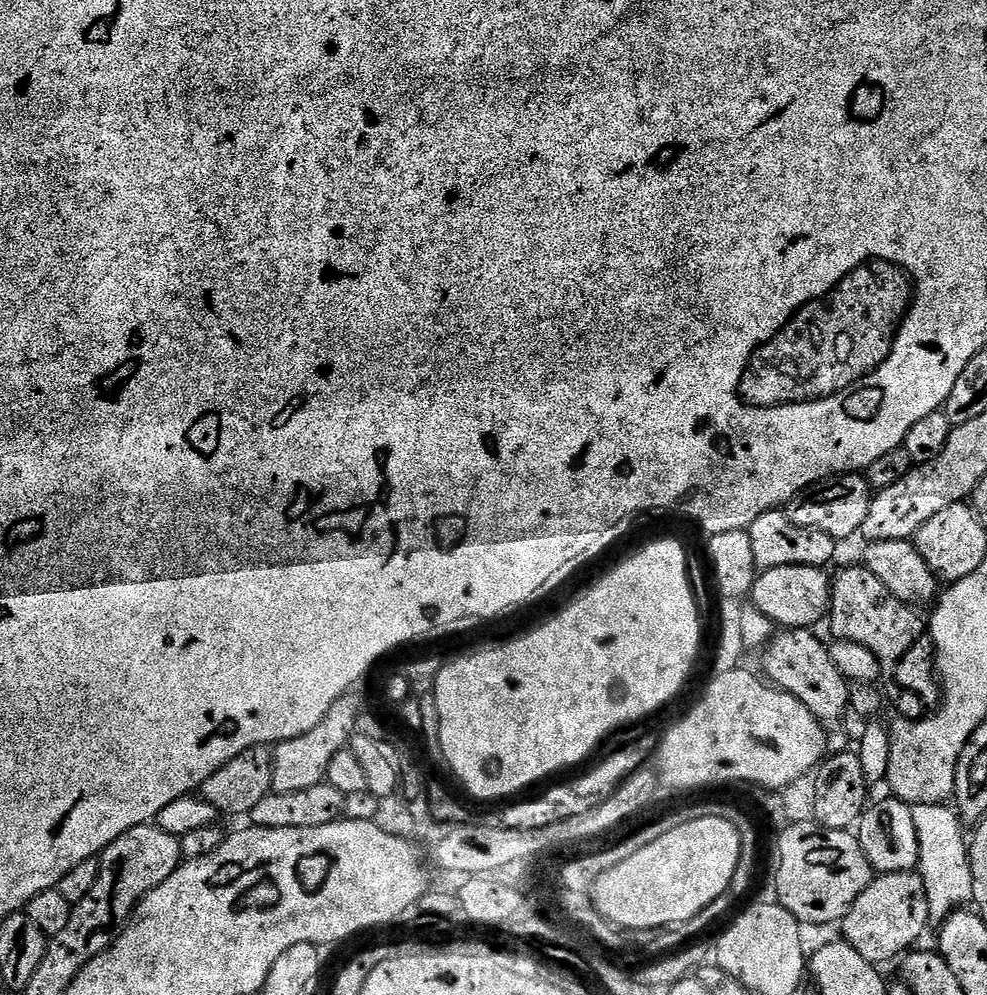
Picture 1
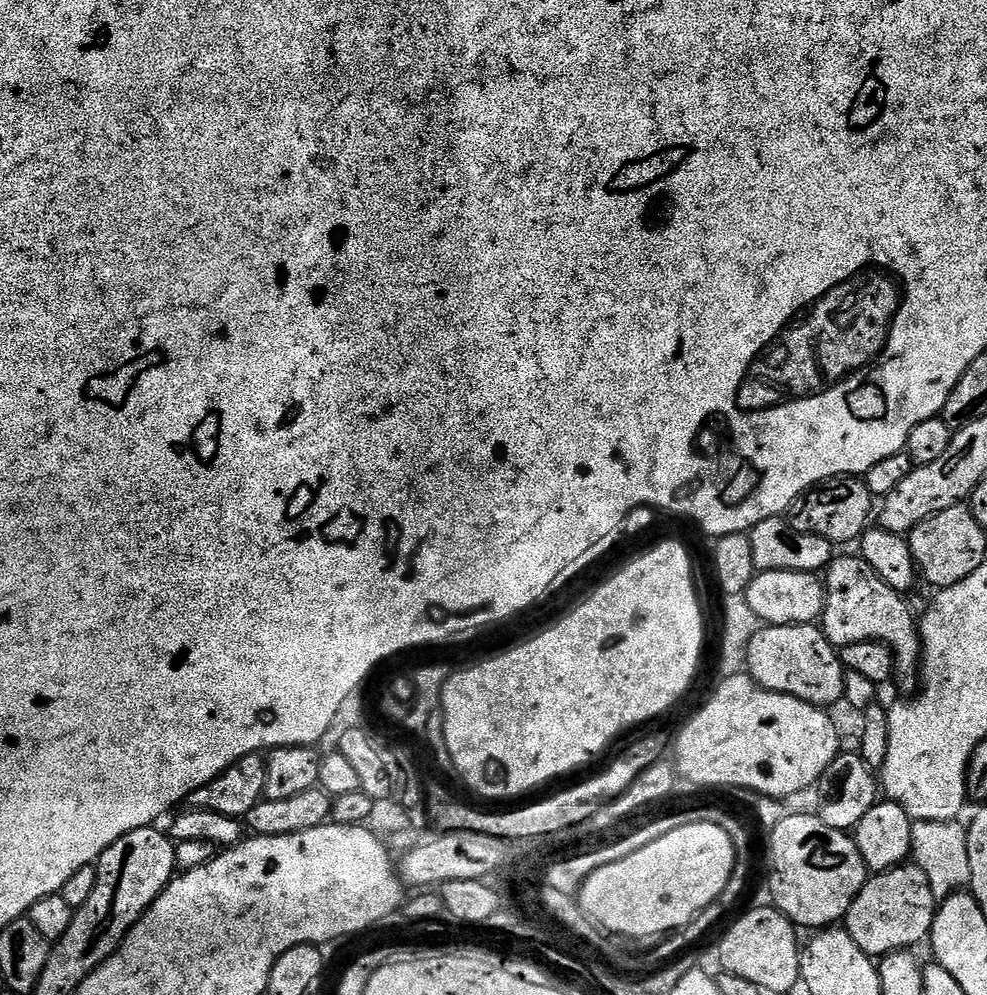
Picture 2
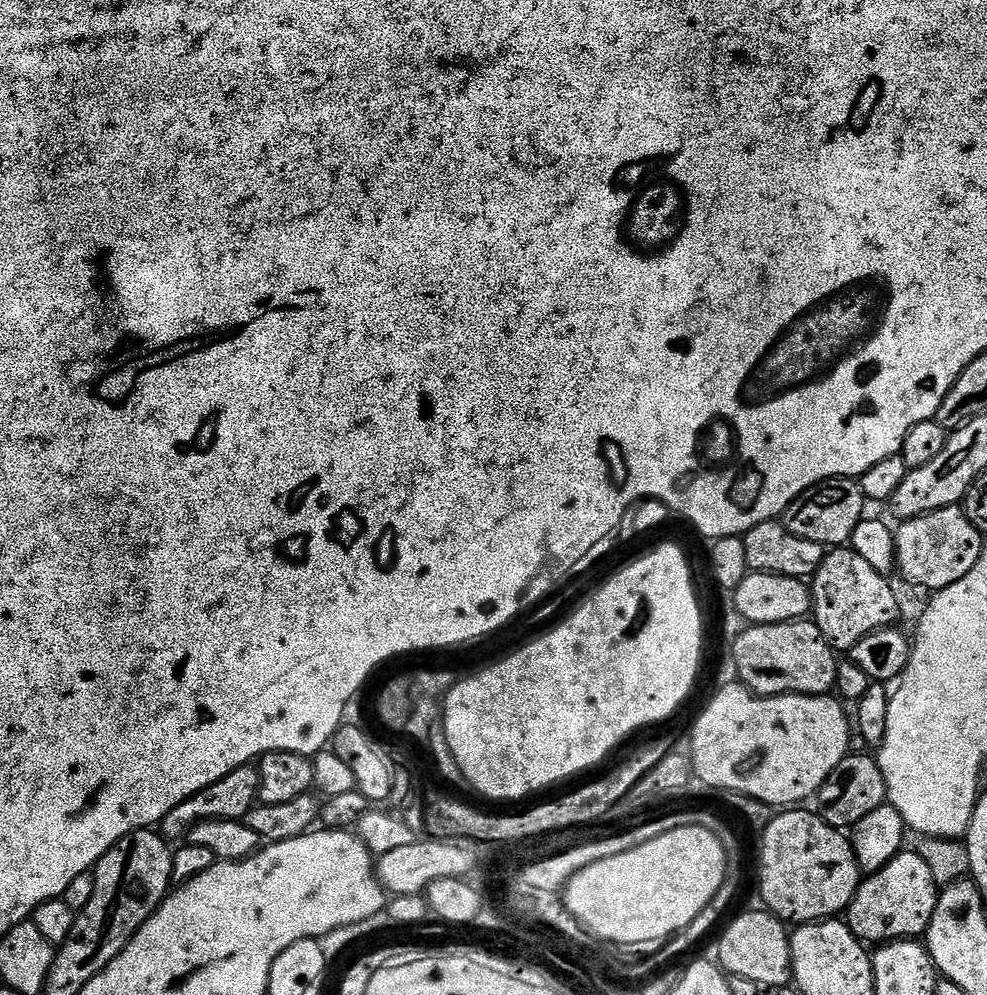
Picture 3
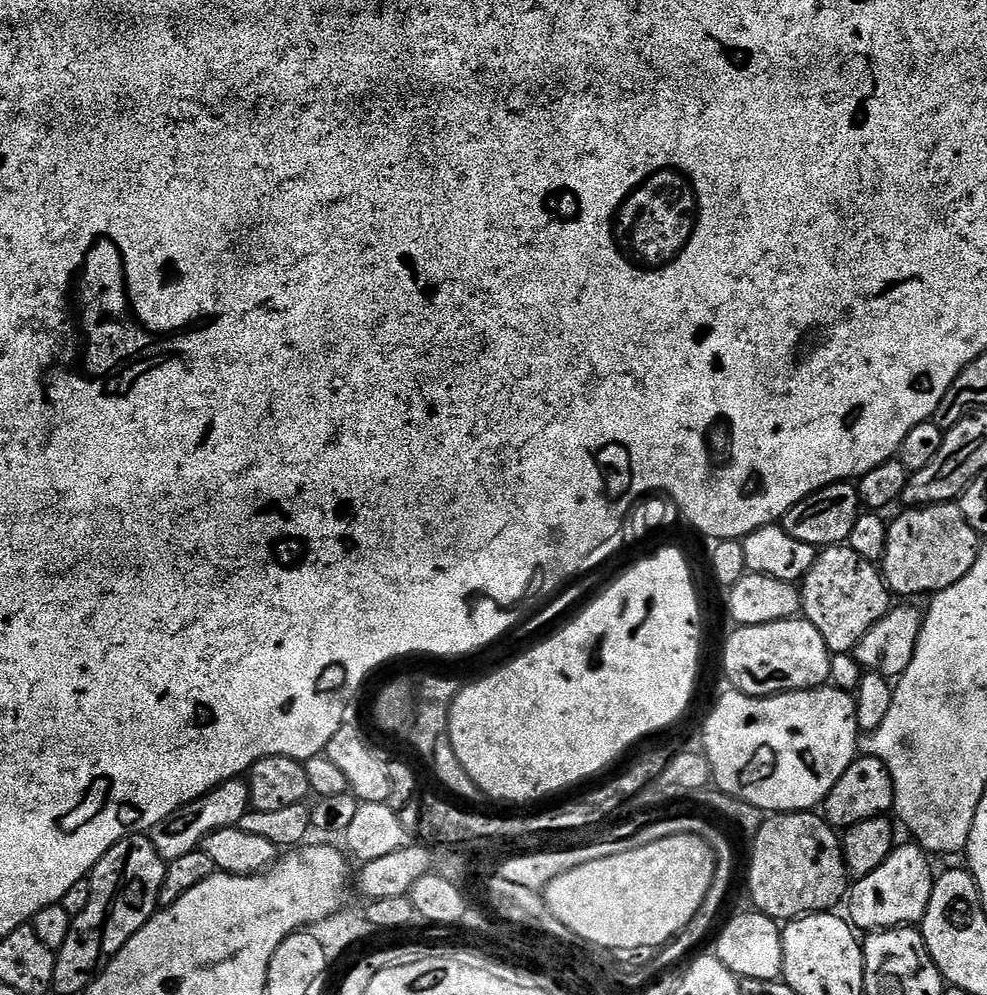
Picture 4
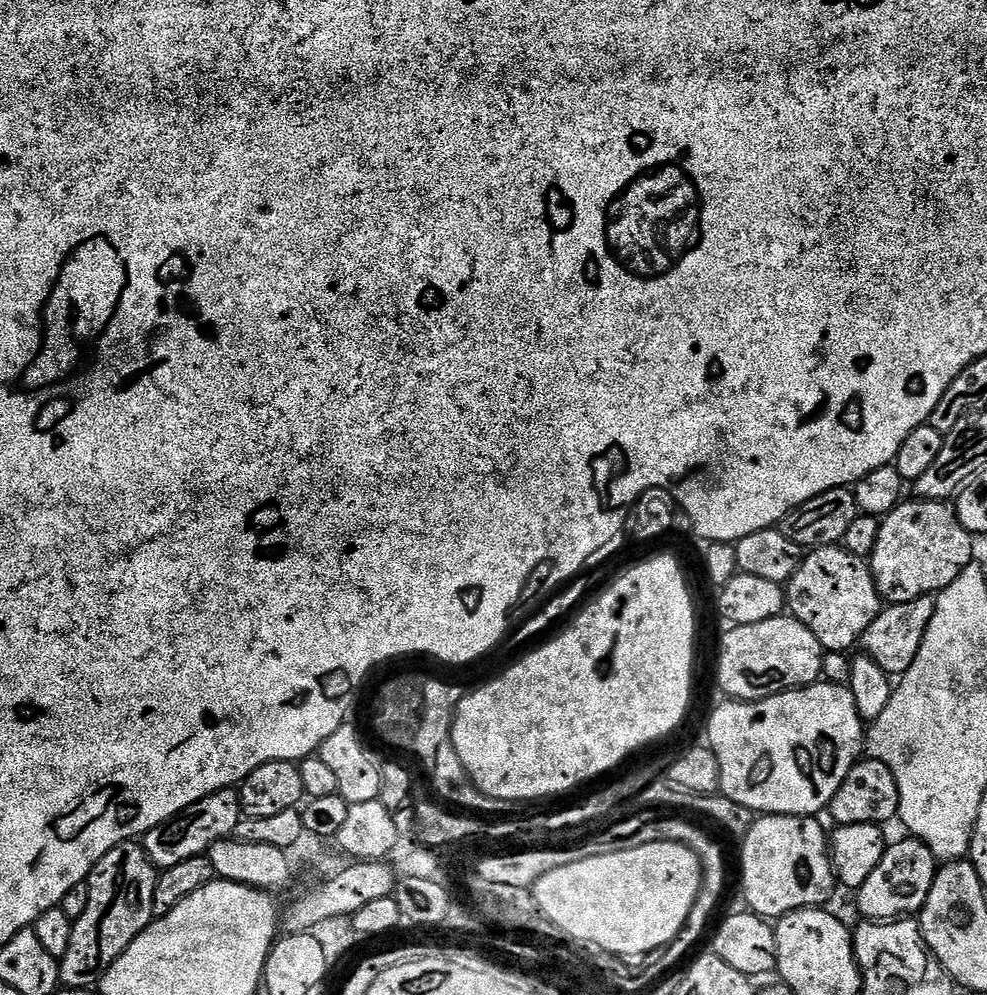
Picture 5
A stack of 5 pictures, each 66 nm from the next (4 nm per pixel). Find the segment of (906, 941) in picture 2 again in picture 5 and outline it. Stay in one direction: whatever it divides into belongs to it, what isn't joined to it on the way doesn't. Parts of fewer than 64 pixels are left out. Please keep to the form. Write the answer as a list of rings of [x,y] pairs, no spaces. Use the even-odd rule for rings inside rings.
[[[907,839],[900,840],[897,844],[889,843],[885,847],[878,870],[874,870],[874,874],[870,874],[870,878],[866,878],[866,882],[862,882],[862,886],[855,893],[856,904],[860,907],[864,920],[899,920],[919,913],[924,907],[938,871],[938,861],[921,840]]]

